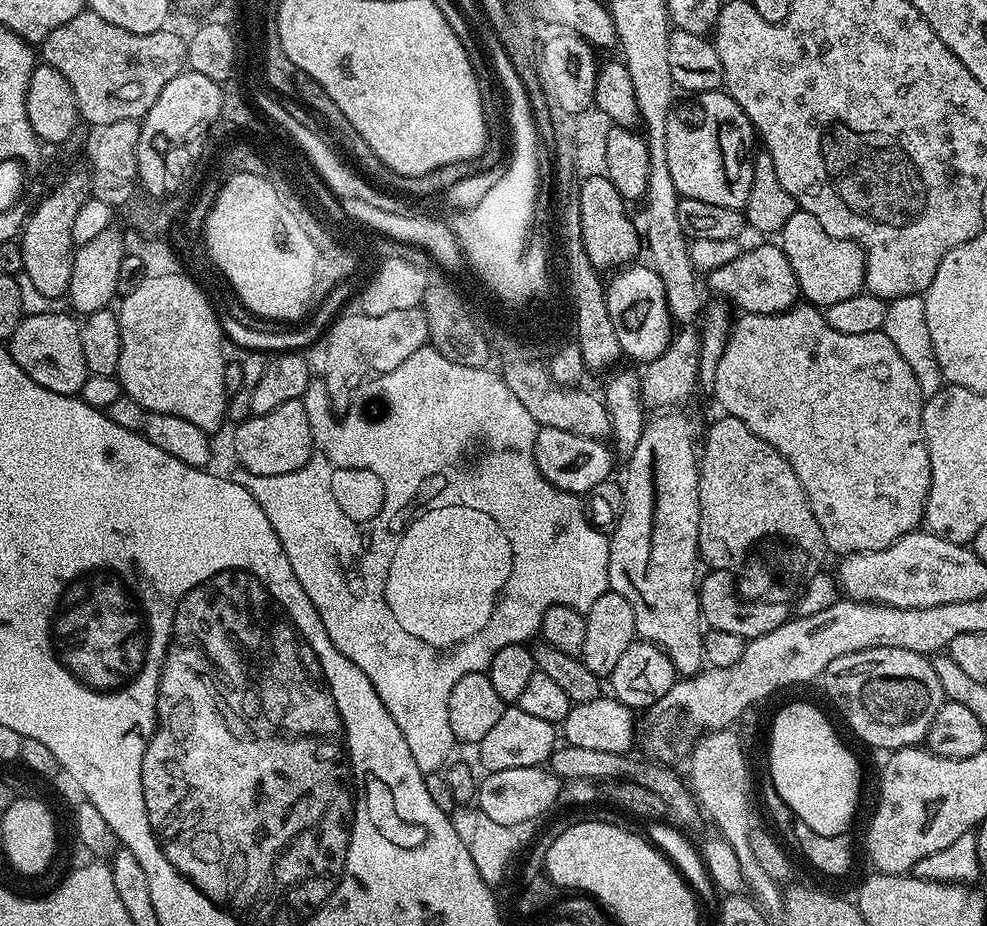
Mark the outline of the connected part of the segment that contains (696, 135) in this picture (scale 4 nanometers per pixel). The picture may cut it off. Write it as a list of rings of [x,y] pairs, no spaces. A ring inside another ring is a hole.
[[[723,90],[697,92],[675,105],[666,122],[666,163],[683,198],[698,198],[713,206],[743,209],[750,198],[752,157],[758,144],[750,118]]]

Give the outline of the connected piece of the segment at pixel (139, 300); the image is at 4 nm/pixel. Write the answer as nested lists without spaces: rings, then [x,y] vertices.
[[[183,271],[174,274],[144,276],[141,284],[119,301],[120,337],[122,346],[118,354],[116,376],[123,395],[134,398],[148,412],[174,414],[194,422],[202,431],[215,434],[220,423],[225,423],[226,409],[230,399],[224,391],[224,365],[226,357],[220,347],[226,344],[226,333],[217,309],[209,300],[207,291]]]

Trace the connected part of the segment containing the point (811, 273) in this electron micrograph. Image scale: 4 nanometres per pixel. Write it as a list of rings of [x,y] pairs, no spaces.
[[[797,210],[790,214],[790,222],[782,226],[778,245],[789,260],[790,268],[797,278],[800,296],[807,303],[823,310],[865,291],[864,252],[853,240],[834,238],[818,223],[818,218],[809,212]]]

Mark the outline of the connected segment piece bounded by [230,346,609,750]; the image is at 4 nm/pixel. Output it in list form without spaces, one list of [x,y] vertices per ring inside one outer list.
[[[425,346],[414,350],[414,354],[410,354],[410,358],[406,358],[406,362],[402,362],[402,366],[397,366],[394,370],[390,370],[386,374],[367,381],[366,387],[363,389],[363,392],[365,391],[364,400],[358,401],[357,404],[355,401],[341,415],[345,415],[341,420],[336,417],[339,415],[332,407],[332,400],[328,397],[328,390],[324,385],[323,379],[313,379],[302,397],[306,418],[310,418],[310,430],[312,431],[312,453],[306,462],[306,466],[302,466],[290,474],[274,474],[273,476],[251,476],[249,472],[239,466],[233,467],[233,472],[230,472],[230,479],[238,486],[250,490],[254,502],[258,502],[258,506],[262,506],[262,510],[266,513],[266,518],[270,518],[270,526],[274,526],[274,534],[278,534],[278,542],[282,542],[282,550],[286,554],[286,558],[290,558],[290,566],[294,566],[294,578],[298,578],[298,582],[302,582],[302,590],[306,590],[306,598],[310,598],[310,602],[314,602],[314,606],[318,610],[318,618],[322,618],[322,626],[326,626],[326,634],[330,634],[330,642],[334,642],[336,649],[346,658],[350,658],[350,662],[354,662],[354,666],[358,666],[358,670],[362,670],[362,674],[366,674],[366,678],[370,678],[378,698],[382,698],[382,706],[386,706],[386,710],[390,710],[390,718],[394,718],[394,722],[398,722],[398,730],[402,730],[402,738],[406,738],[406,746],[410,746],[413,750],[420,750],[420,748],[448,748],[450,746],[453,747],[457,743],[454,734],[450,730],[450,690],[454,690],[454,682],[458,682],[458,678],[462,678],[471,672],[487,673],[494,654],[498,654],[498,650],[502,646],[528,644],[533,639],[531,636],[537,635],[540,632],[540,623],[546,614],[546,610],[550,610],[550,606],[561,604],[586,614],[590,610],[590,606],[594,606],[594,602],[598,602],[598,598],[602,598],[602,594],[609,591],[609,537],[601,529],[596,528],[589,522],[585,501],[577,493],[559,492],[553,484],[546,482],[546,478],[542,478],[542,474],[534,462],[533,442],[535,440],[537,422],[530,414],[524,412],[522,404],[518,402],[517,395],[510,391],[505,391],[502,393],[504,395],[502,397],[498,393],[500,376],[497,371],[496,373],[492,371],[491,367],[471,368],[470,366],[462,366],[458,362],[450,362],[450,358],[446,358],[438,349]]]

